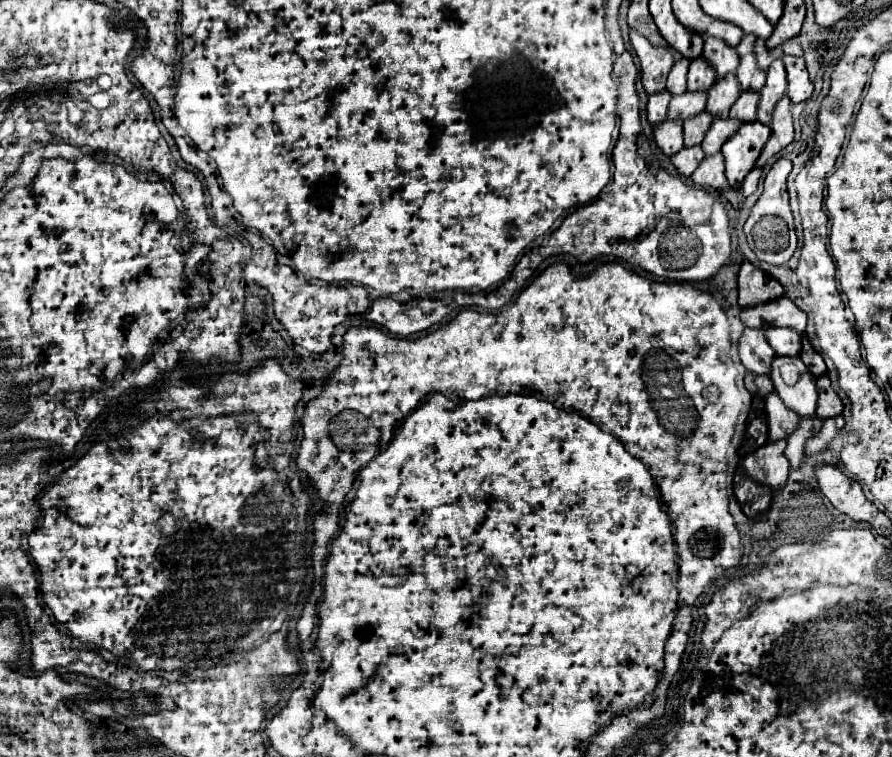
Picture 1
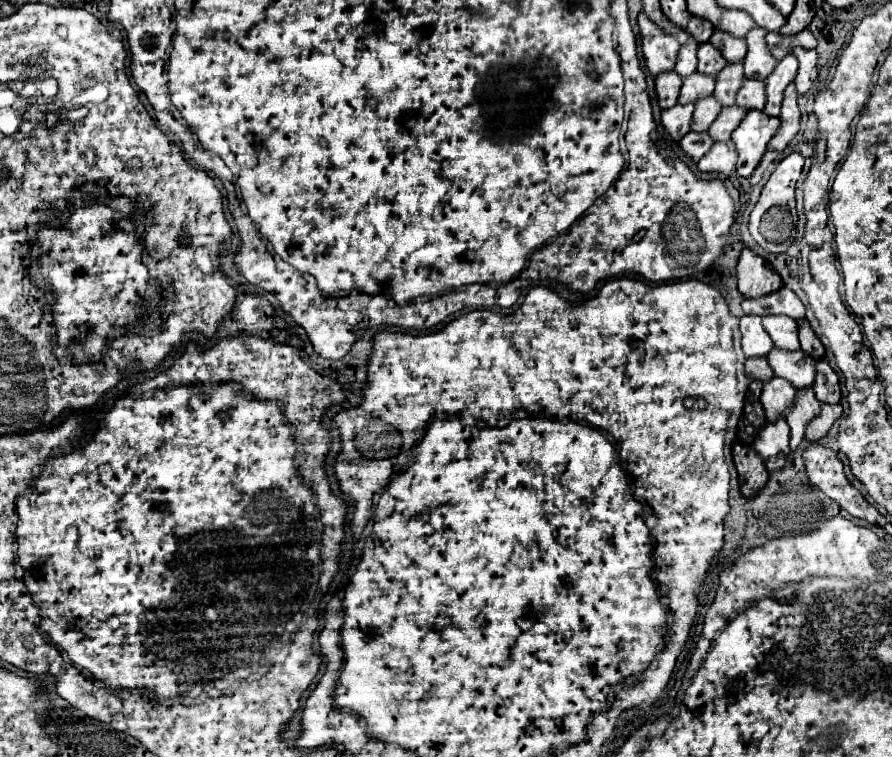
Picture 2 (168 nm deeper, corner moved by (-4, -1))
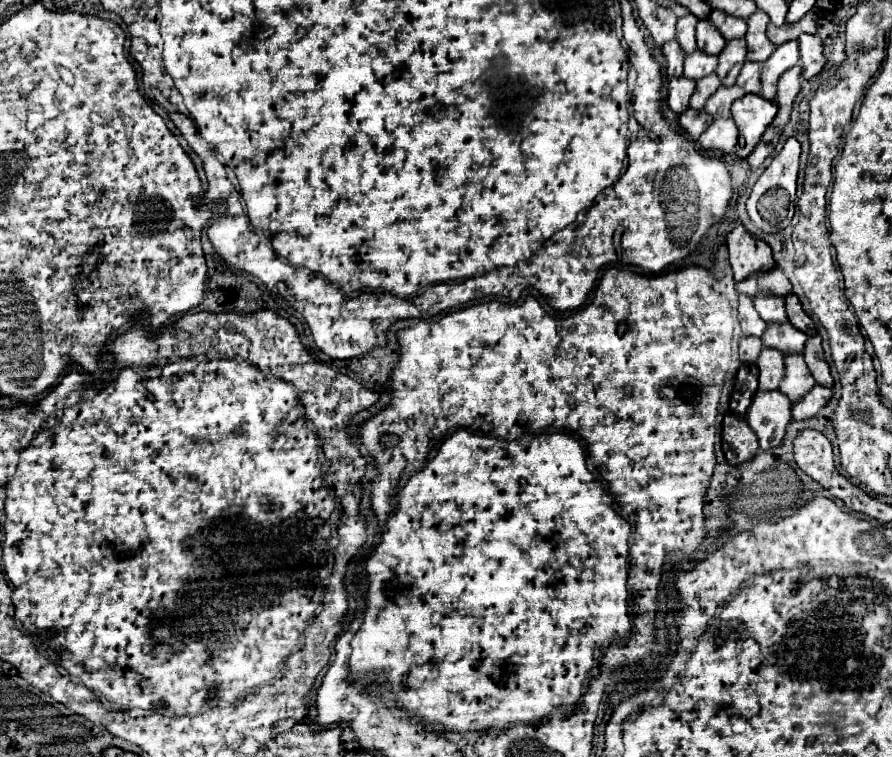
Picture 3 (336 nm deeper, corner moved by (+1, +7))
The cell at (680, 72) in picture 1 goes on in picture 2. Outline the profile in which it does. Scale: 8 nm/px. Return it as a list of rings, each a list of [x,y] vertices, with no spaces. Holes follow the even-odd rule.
[[[689,38],[687,44],[681,46],[679,56],[677,56],[677,64],[675,64],[675,72],[681,78],[687,78],[697,70],[697,46],[699,44],[693,38]]]

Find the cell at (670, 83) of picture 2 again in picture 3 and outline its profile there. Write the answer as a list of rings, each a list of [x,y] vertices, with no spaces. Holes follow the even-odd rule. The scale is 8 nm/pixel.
[[[670,40],[668,44],[662,46],[662,52],[664,52],[666,60],[668,60],[668,68],[666,68],[668,78],[680,76],[682,74],[682,66],[684,66],[684,52],[682,52],[680,44],[676,44],[676,40]]]

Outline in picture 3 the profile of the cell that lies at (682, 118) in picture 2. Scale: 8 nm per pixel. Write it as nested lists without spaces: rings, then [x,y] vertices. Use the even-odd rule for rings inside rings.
[[[686,76],[670,80],[670,84],[668,84],[668,106],[676,114],[680,114],[680,112],[684,112],[688,108],[688,100],[690,100],[690,96],[694,92],[694,84],[696,82],[688,80]]]

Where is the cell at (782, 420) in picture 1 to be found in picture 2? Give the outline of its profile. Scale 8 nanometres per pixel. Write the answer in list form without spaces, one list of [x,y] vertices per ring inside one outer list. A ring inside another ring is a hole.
[[[773,378],[769,382],[763,384],[763,394],[761,394],[761,404],[765,408],[767,414],[767,422],[777,420],[777,416],[783,416],[795,400],[795,390],[787,380],[781,378]]]

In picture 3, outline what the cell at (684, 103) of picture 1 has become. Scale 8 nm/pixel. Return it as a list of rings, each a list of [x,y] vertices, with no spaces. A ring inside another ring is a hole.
[[[694,50],[686,56],[686,62],[684,62],[684,76],[690,78],[690,80],[700,80],[708,74],[712,74],[718,66],[718,56],[712,56],[712,54],[706,54],[702,50]]]

